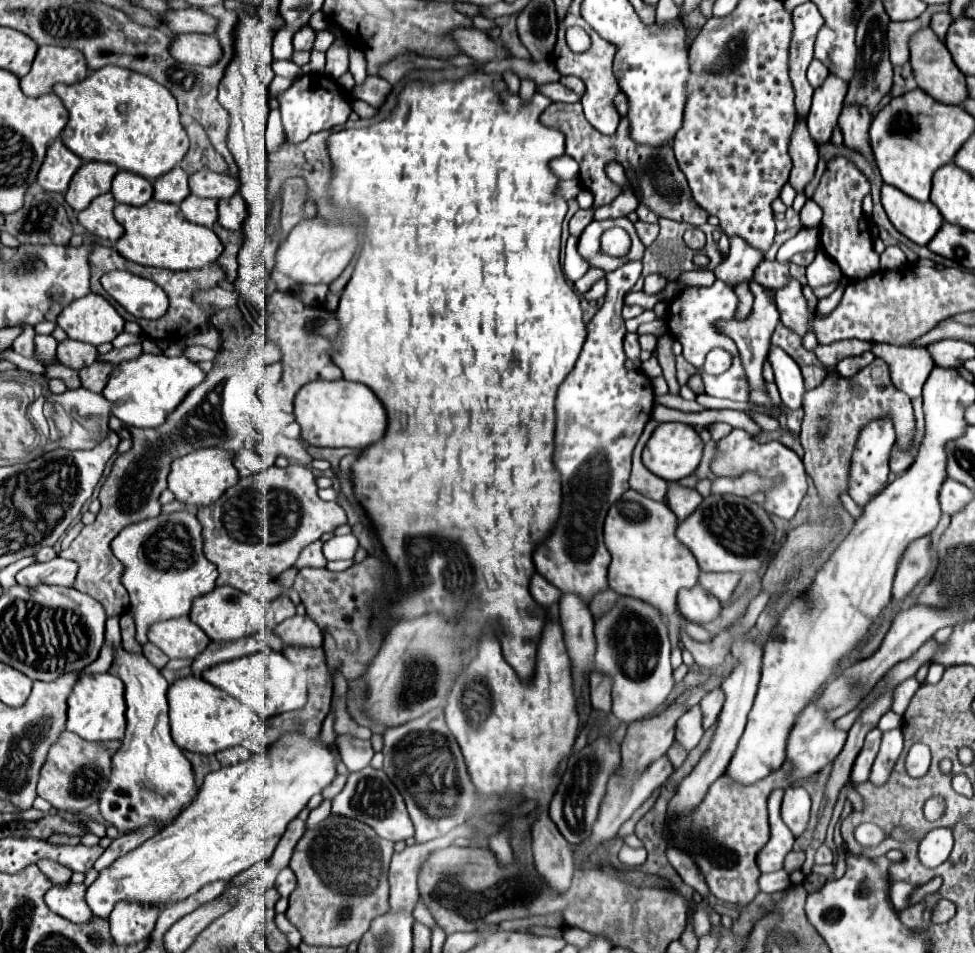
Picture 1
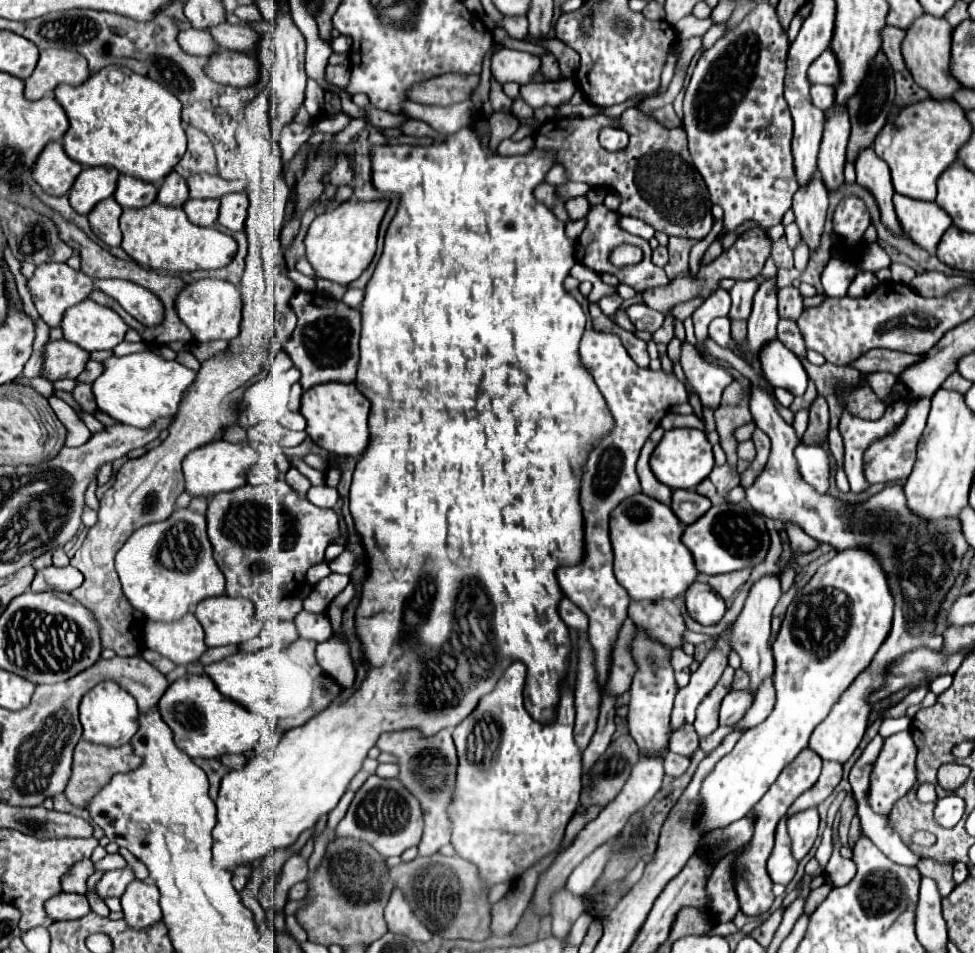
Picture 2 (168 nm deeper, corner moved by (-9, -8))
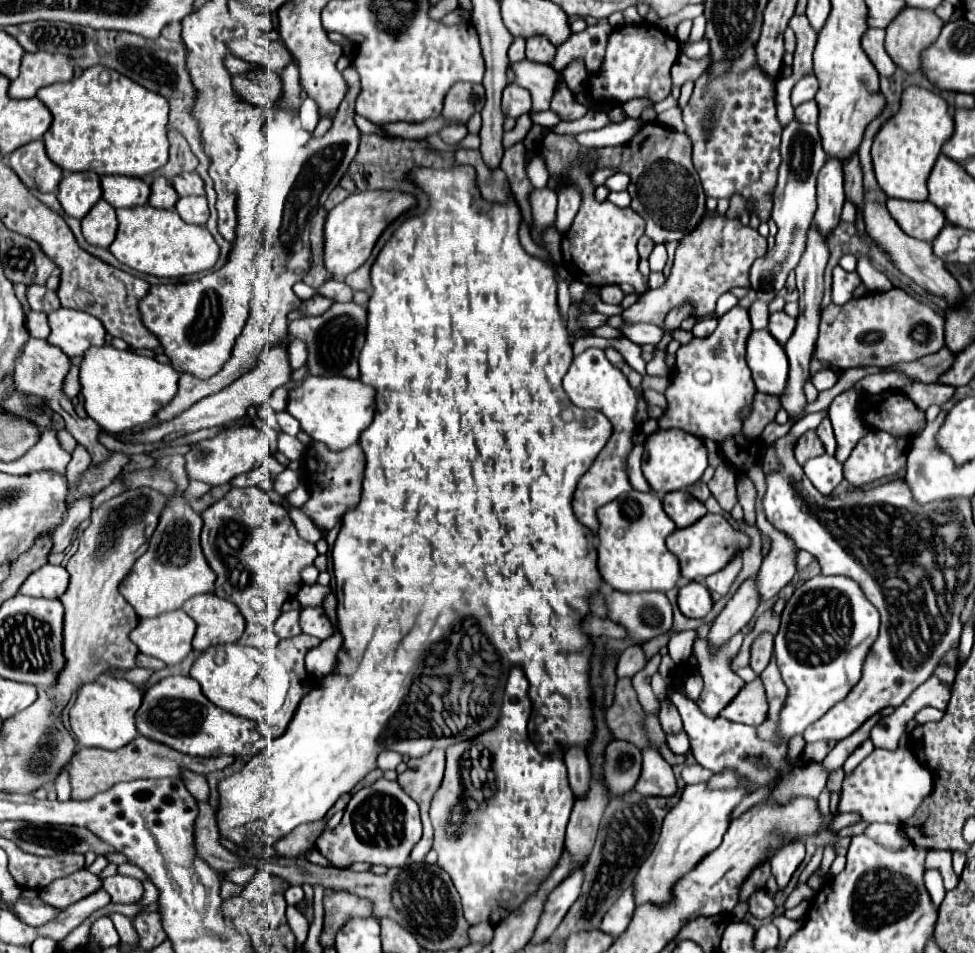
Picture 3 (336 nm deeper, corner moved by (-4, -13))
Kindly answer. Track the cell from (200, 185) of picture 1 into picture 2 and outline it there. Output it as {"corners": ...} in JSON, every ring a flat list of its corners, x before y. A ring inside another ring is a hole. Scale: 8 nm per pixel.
{"corners":[[208,173,192,175,186,179,186,183,192,199,220,199,224,193,244,189,244,185,238,181,224,181,222,177,208,175]]}

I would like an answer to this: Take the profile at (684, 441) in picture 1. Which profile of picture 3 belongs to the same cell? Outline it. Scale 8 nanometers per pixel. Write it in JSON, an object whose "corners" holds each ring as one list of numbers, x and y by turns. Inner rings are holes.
{"corners":[[657,430,651,436,647,436,643,474,655,492,667,494,683,490,701,480,705,468,707,468,707,448,701,438,683,430]]}

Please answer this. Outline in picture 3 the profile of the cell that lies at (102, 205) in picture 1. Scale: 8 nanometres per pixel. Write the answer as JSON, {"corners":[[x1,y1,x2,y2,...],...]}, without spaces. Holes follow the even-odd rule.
{"corners":[[99,200,81,220,81,226,83,226,83,236,89,244,109,248,117,234,115,208,111,208,111,204,107,204,105,200]]}

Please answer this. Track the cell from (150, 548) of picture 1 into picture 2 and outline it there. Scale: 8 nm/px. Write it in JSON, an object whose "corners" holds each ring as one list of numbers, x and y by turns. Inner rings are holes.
{"corners":[[176,509,166,521,160,521,160,523,152,523,152,525,144,525,140,527,136,533,132,533,132,537,124,543,124,547,118,551,116,555,116,571,118,571,118,577,120,577,120,583,122,583,122,591,124,595,128,597,128,601,140,609,150,621,176,621,180,619,184,613,192,613,194,607,198,605,198,601,206,599,206,597,214,597,214,595,222,595,224,593,224,575,222,571,218,569,214,557,212,557,212,545,208,541,208,535,206,535,206,517,192,511,192,509]]}

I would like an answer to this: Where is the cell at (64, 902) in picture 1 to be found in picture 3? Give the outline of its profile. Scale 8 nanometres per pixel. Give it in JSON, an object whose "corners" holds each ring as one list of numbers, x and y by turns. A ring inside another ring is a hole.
{"corners":[[39,896,37,898,21,898,15,904,17,916,29,926,43,926,59,916,59,910,47,906]]}

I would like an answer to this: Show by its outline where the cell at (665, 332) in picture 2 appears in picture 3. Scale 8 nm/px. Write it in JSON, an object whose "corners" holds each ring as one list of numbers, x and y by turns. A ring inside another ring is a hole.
{"corners":[[679,306,679,308,671,310,671,312,665,316,665,326,663,326,665,332,677,330,679,324,681,324,681,320,687,318,687,316,691,316,691,306]]}

